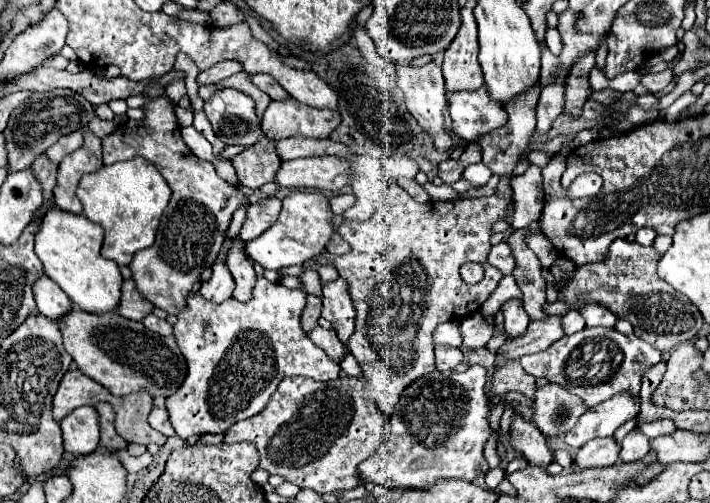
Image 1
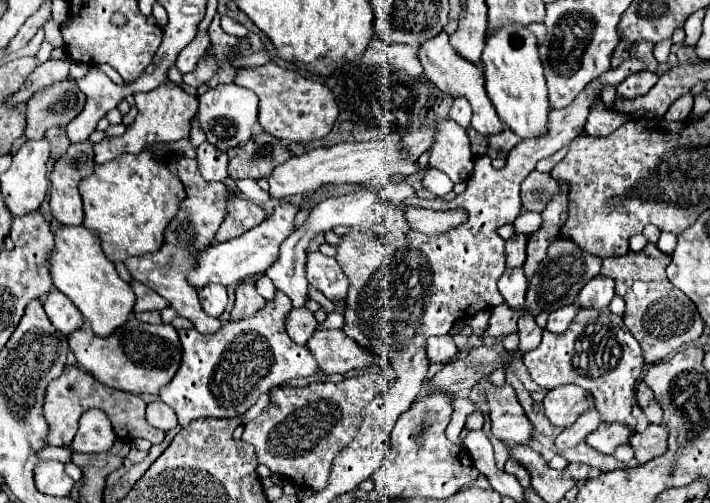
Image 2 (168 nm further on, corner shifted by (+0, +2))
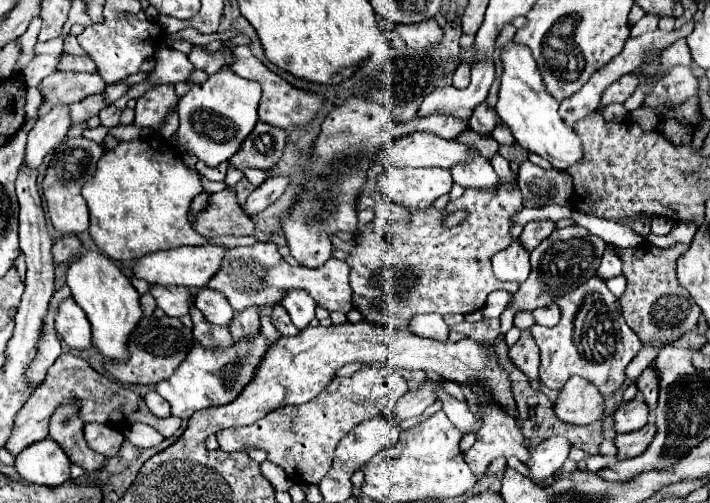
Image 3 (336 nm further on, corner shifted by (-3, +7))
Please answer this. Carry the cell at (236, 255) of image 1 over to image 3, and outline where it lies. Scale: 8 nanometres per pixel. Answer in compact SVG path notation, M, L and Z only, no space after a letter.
M246 308L244 312L236 312L232 322L232 340L240 342L244 338L254 338L260 332L260 314L258 308Z

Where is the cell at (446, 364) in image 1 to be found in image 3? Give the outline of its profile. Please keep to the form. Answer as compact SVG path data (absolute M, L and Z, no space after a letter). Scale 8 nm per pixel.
M418 314L418 316L412 316L408 322L406 322L406 330L414 332L416 336L422 336L422 338L432 338L432 340L448 340L448 326L446 322L442 320L440 314Z

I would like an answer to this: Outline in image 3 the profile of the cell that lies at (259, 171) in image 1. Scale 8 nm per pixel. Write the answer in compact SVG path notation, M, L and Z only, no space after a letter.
M258 122L254 130L248 134L236 156L232 156L230 164L240 170L260 168L270 170L282 156L286 146L286 132L270 126L266 122Z

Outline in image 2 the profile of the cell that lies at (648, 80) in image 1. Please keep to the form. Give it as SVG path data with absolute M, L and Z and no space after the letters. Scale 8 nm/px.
M651 71L631 73L631 77L627 77L625 81L621 81L617 85L617 95L625 97L625 99L633 99L637 95L645 95L657 83L657 79L659 79L659 75L651 73Z

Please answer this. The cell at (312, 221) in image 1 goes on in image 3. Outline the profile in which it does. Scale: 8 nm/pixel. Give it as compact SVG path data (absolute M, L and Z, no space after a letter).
M204 244L204 246L180 246L174 250L162 250L152 252L148 256L142 256L136 260L132 272L136 278L146 280L148 284L160 284L160 286L186 286L186 288L202 288L208 284L208 280L214 276L216 268L220 266L220 256L224 252L224 246L216 244Z

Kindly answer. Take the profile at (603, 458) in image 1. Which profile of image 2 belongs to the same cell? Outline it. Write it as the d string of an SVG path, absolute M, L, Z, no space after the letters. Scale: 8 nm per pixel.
M601 423L601 429L593 431L585 439L585 443L591 449L603 453L603 455L613 455L619 445L623 445L625 441L629 441L631 433L633 431L629 427L625 427L625 425L619 425L619 423Z

